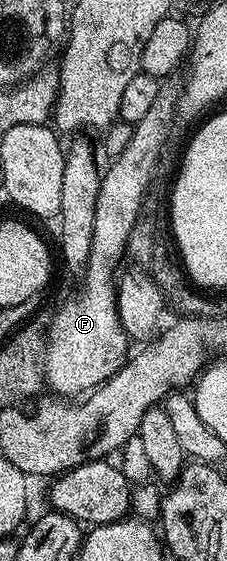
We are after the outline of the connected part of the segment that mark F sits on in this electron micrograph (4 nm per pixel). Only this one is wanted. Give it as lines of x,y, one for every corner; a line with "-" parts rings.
166,78
159,83
156,102
152,102
148,114
144,114
140,122
133,124
132,142
128,142
124,154
109,161
110,169
102,172
100,198
96,198
96,226
92,226
90,257
85,272
80,276
82,289
48,324
44,380
48,388
54,391
51,393
59,397
78,398
93,392
108,378
112,378
112,374
119,372
128,359
132,341
118,313
118,263
122,256
127,255
128,238
140,223
141,216
138,215
142,212
142,199
150,188
154,171
158,168
158,159
166,148
166,139
170,136
170,119
175,119
176,101
182,86
183,81
178,78

